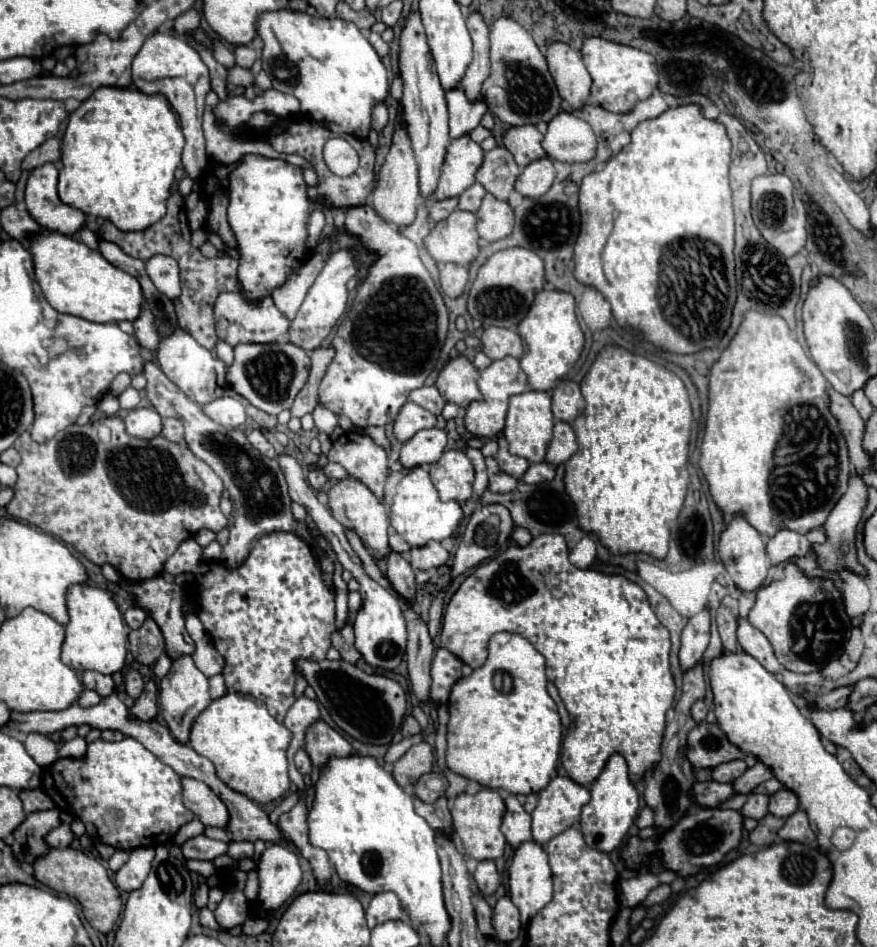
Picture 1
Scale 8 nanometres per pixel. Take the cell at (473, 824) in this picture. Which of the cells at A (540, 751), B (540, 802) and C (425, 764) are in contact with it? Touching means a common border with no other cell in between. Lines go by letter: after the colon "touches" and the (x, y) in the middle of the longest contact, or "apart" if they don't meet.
A: touches (491, 788)
B: apart
C: apart

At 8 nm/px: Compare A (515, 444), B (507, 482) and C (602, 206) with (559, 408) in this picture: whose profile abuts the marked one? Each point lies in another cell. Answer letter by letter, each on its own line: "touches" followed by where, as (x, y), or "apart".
A: touches (550, 406)
B: apart
C: apart

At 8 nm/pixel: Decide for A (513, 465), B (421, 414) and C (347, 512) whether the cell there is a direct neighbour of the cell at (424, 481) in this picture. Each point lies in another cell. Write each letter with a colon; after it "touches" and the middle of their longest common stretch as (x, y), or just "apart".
A: apart
B: apart
C: touches (388, 519)

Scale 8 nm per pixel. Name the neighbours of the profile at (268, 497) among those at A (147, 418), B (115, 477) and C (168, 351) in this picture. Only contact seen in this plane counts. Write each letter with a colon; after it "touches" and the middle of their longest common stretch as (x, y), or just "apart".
A: touches (156, 410)
B: touches (207, 464)
C: touches (185, 393)

